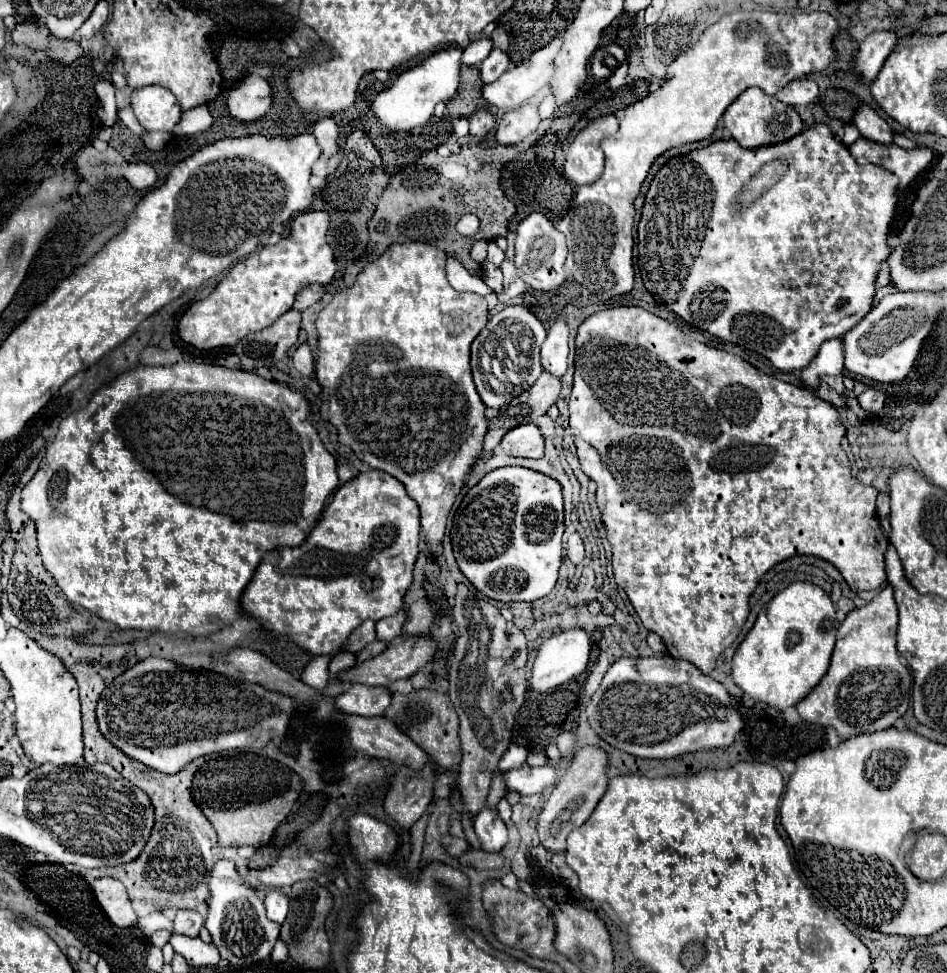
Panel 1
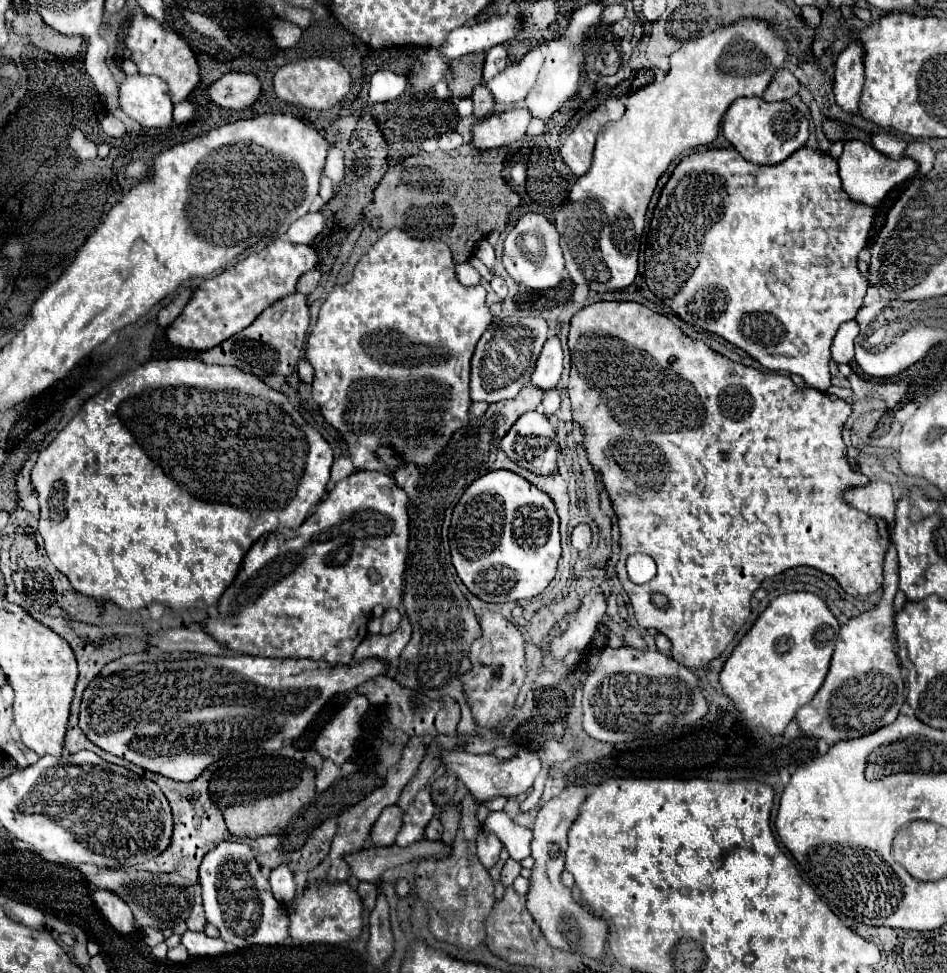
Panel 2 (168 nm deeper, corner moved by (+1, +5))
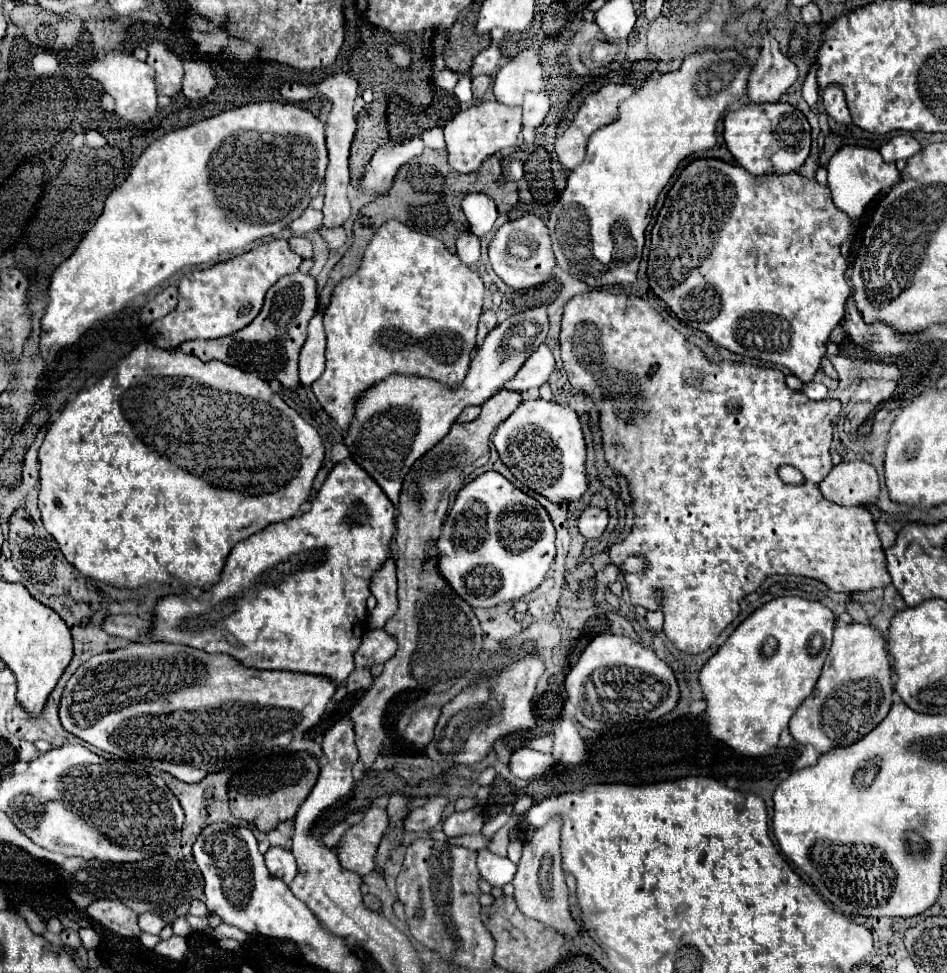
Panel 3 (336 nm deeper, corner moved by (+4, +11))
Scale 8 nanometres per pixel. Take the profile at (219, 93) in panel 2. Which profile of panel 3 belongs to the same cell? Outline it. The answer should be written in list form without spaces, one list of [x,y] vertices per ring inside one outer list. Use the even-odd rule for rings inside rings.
[[[186,58],[184,60],[184,80],[182,80],[182,94],[190,100],[206,98],[210,90],[216,86],[216,78],[210,72],[208,62],[196,60],[196,58]]]

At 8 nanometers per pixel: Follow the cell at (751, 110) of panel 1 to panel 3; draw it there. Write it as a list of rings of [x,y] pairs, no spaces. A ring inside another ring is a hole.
[[[748,104],[724,118],[724,140],[734,160],[752,176],[798,172],[810,154],[810,124],[790,104]]]

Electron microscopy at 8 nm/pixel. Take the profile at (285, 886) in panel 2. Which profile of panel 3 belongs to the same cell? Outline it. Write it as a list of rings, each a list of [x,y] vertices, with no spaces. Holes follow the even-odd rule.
[[[270,846],[264,854],[266,866],[272,872],[272,876],[278,876],[286,884],[290,884],[296,876],[296,860],[290,850],[284,850],[282,846]]]

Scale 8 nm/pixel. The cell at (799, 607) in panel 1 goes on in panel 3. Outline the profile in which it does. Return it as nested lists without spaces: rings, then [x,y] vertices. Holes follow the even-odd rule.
[[[796,596],[776,598],[756,612],[752,612],[732,636],[710,656],[698,674],[698,682],[706,700],[706,726],[708,734],[728,744],[742,756],[766,756],[778,744],[780,732],[788,726],[788,720],[796,708],[812,694],[820,676],[822,664],[832,644],[832,630],[836,618],[830,608],[820,602],[810,602]]]

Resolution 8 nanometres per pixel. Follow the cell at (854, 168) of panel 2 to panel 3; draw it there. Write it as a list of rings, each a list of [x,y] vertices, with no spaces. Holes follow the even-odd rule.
[[[862,146],[840,148],[832,156],[826,170],[828,170],[828,188],[830,188],[830,196],[832,196],[834,206],[838,210],[842,210],[844,214],[848,214],[851,219],[860,218],[869,203],[877,195],[888,193],[896,184],[896,180],[900,178],[896,164],[884,162],[878,150],[870,150],[870,148],[862,148]]]

